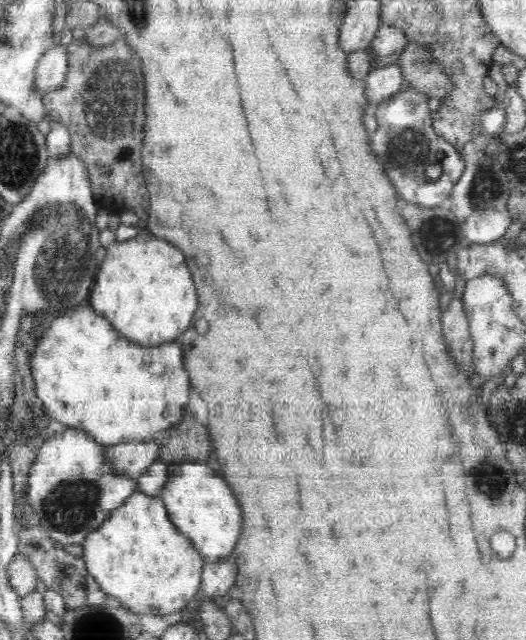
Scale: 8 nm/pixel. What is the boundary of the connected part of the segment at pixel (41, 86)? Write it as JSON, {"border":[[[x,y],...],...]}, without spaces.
{"border":[[[54,45],[37,64],[33,84],[35,92],[44,95],[62,86],[66,80],[68,68],[67,48]]]}

